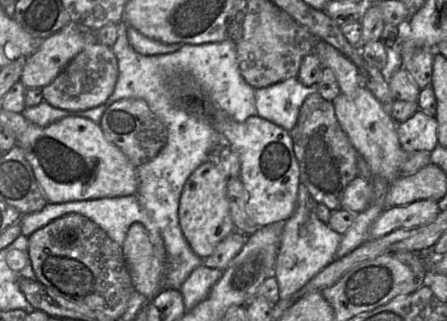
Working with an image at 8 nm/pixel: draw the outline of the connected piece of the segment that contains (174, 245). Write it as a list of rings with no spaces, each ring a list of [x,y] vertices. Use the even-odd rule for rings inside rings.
[[[118,23],[117,40],[111,48],[118,62],[118,78],[115,89],[108,100],[95,108],[81,111],[68,111],[51,106],[42,101],[39,105],[28,107],[21,114],[31,123],[46,127],[62,118],[77,116],[90,119],[99,124],[105,110],[115,101],[124,98],[141,98],[150,109],[163,121],[168,130],[168,140],[159,154],[141,166],[136,166],[138,190],[135,196],[148,212],[159,229],[166,250],[165,274],[168,288],[180,290],[182,284],[203,259],[198,257],[189,246],[179,224],[179,203],[183,187],[192,172],[210,159],[210,152],[216,145],[225,146],[212,127],[205,120],[200,120],[176,106],[180,96],[196,95],[200,90],[218,107],[238,122],[256,115],[255,88],[242,77],[237,63],[236,43],[226,38],[220,42],[203,44],[183,44],[175,52],[157,55],[137,53],[129,44],[128,25]]]

